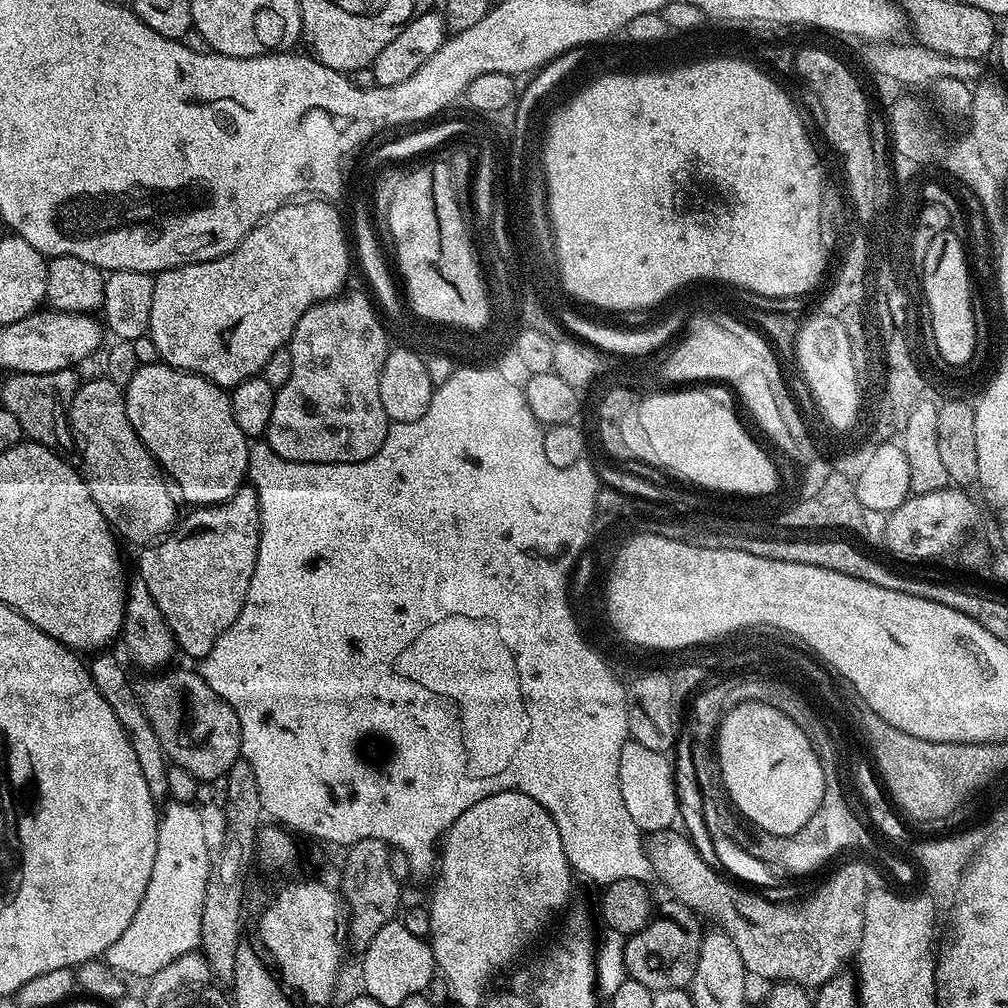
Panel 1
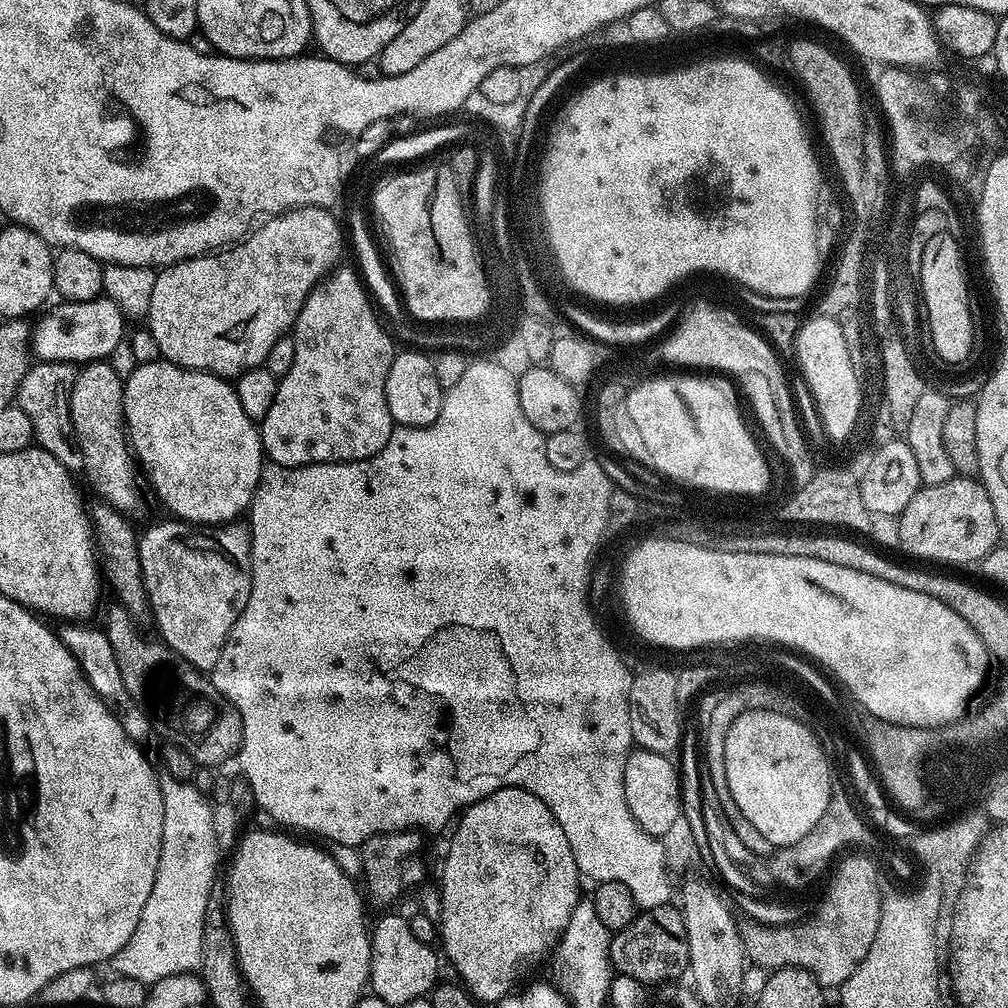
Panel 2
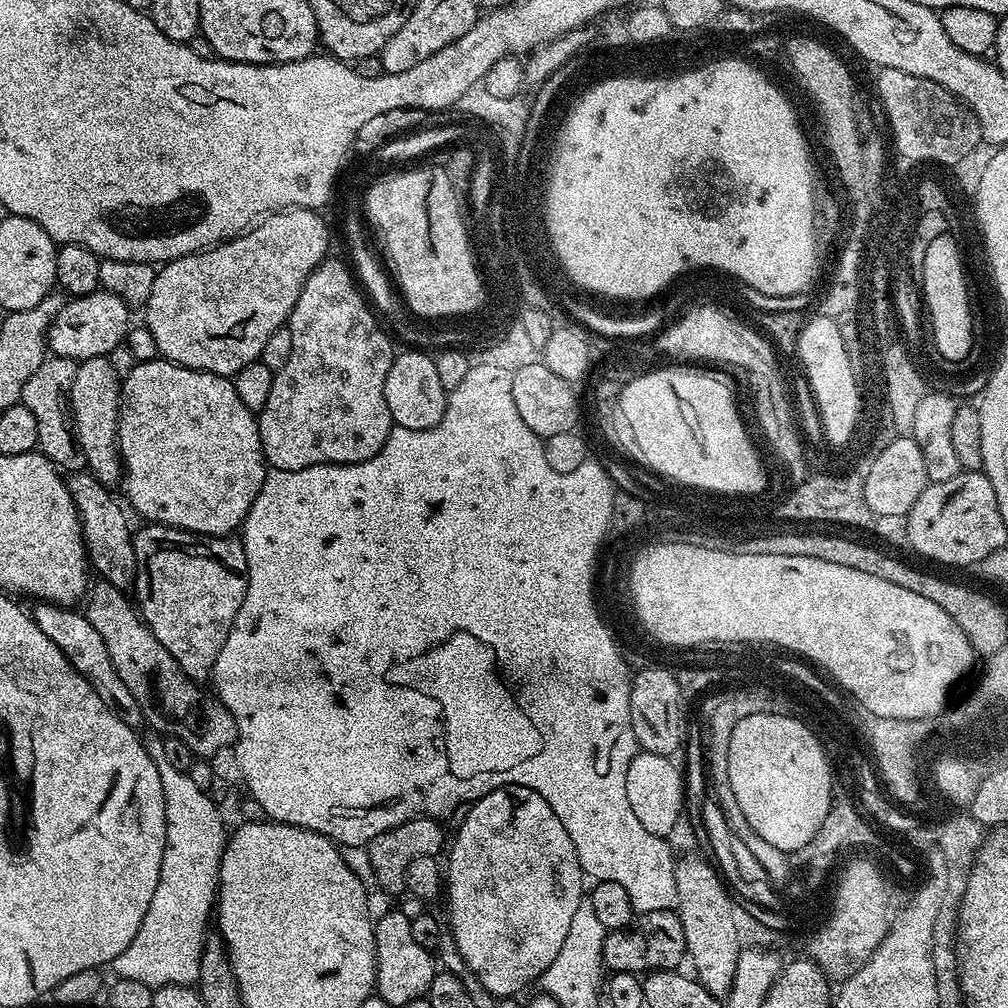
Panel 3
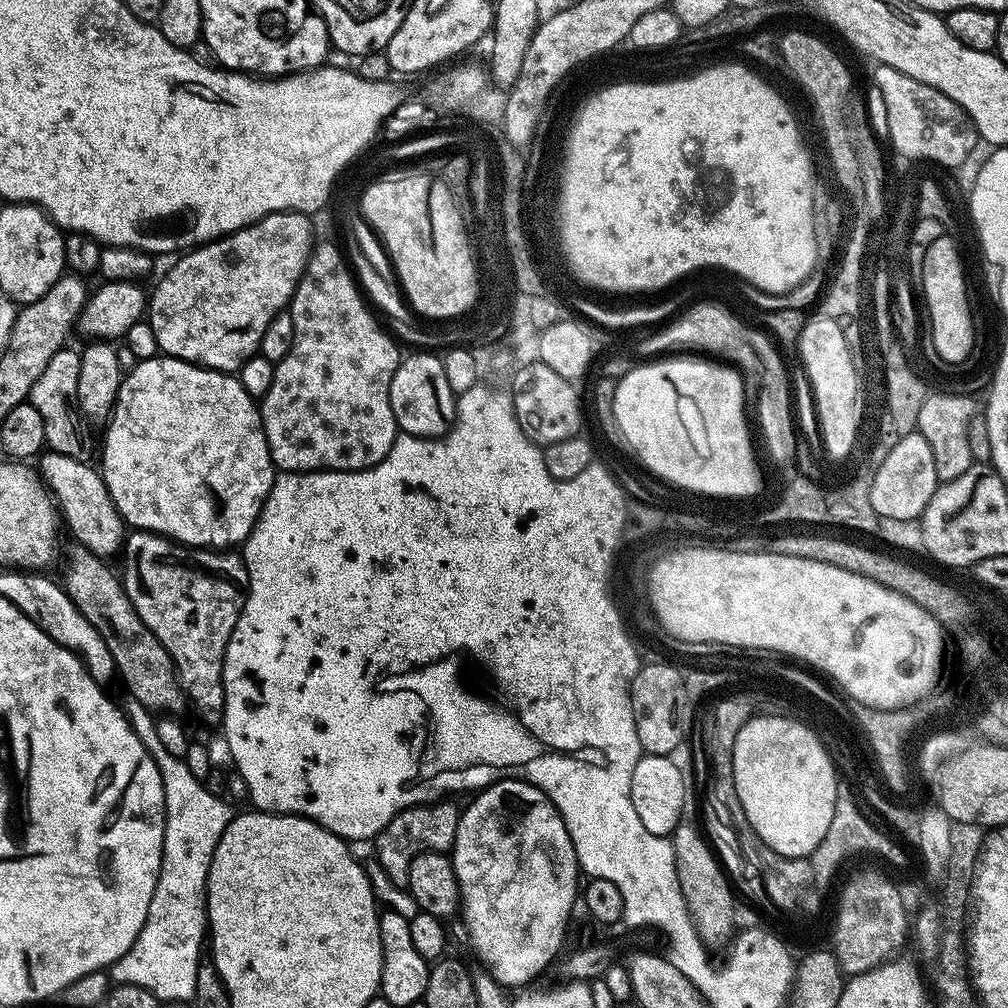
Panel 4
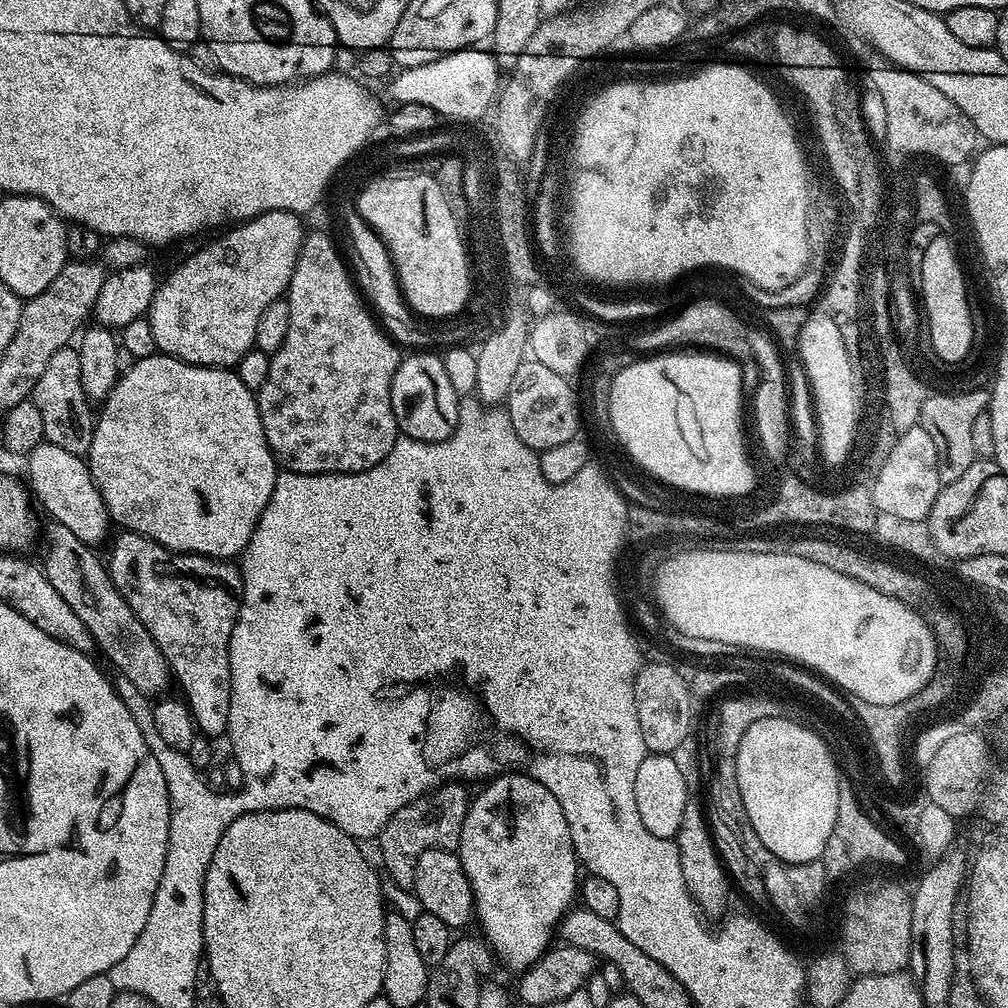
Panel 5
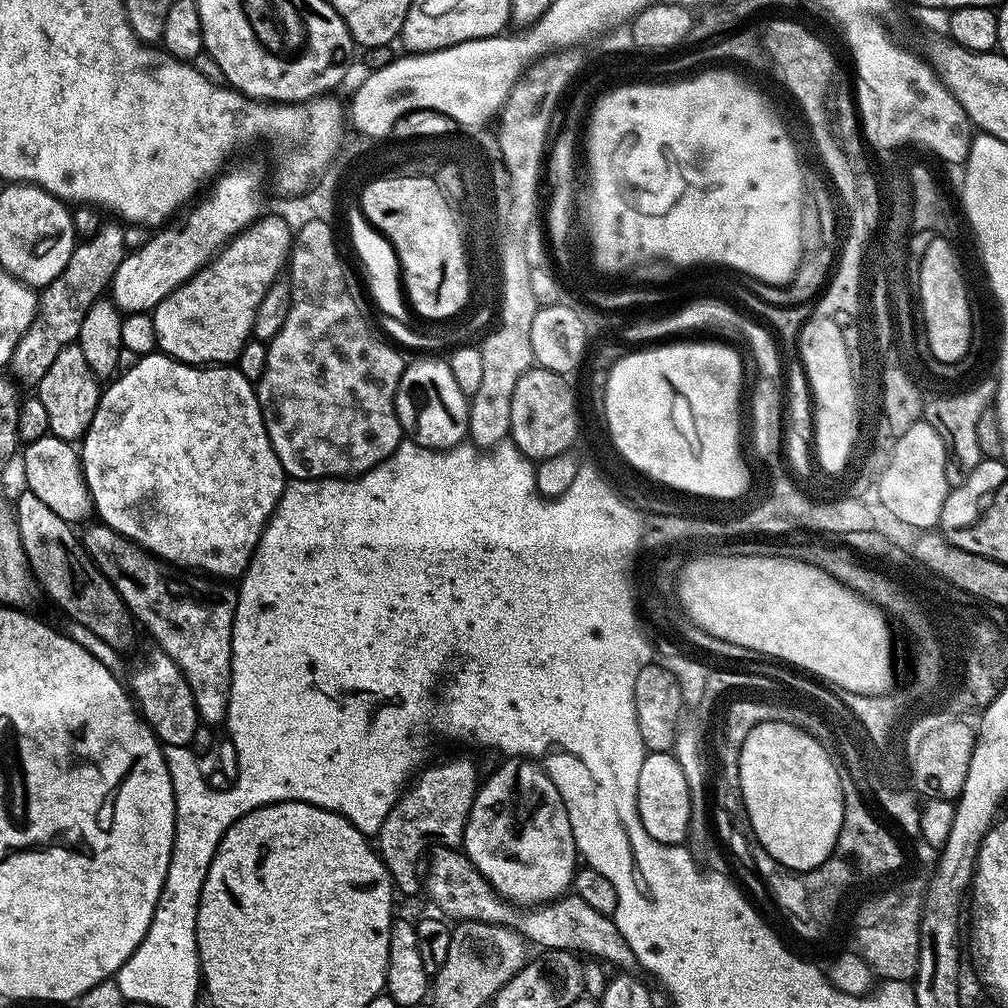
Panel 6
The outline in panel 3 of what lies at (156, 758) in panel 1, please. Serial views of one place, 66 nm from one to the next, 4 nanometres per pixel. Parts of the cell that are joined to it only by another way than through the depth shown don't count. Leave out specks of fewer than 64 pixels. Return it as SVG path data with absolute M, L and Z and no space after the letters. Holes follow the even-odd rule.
M36 602L31 606L33 608L30 608L30 615L38 630L42 630L42 634L46 634L46 638L50 638L50 642L54 642L58 650L62 650L62 654L72 663L78 674L88 679L98 698L106 702L109 710L118 718L122 718L122 722L133 726L143 725L144 715L140 712L138 702L134 702L134 694L130 694L122 678L118 678L118 670L114 670L114 662L110 662L110 650L106 650L106 642L102 642L102 634L98 634L98 630L90 626L87 615L83 611L59 604Z

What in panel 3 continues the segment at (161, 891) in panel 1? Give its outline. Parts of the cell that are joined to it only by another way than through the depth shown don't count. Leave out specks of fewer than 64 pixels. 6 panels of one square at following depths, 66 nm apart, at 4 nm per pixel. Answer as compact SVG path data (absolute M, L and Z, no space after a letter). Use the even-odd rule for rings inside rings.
M164 804L164 809L166 846L150 910L130 946L110 965L119 979L142 982L154 990L168 984L192 986L199 981L200 955L218 895L220 854L226 843L226 825L217 818L213 804Z

